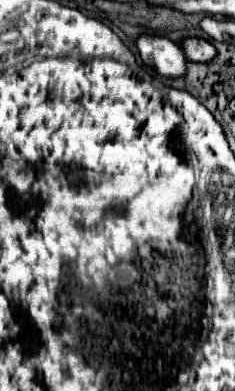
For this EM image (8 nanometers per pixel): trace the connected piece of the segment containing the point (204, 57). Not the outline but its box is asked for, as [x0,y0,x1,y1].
[183,37,217,63]

